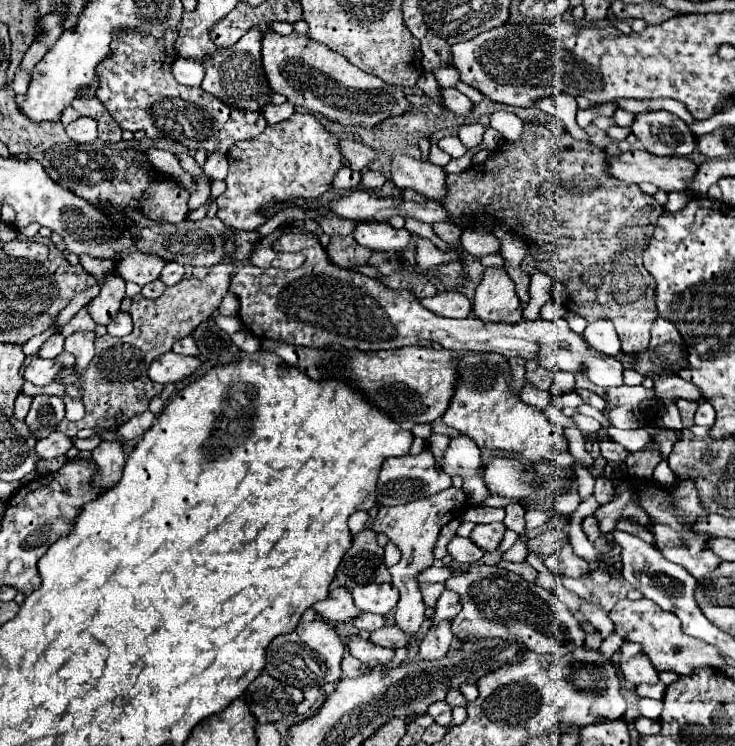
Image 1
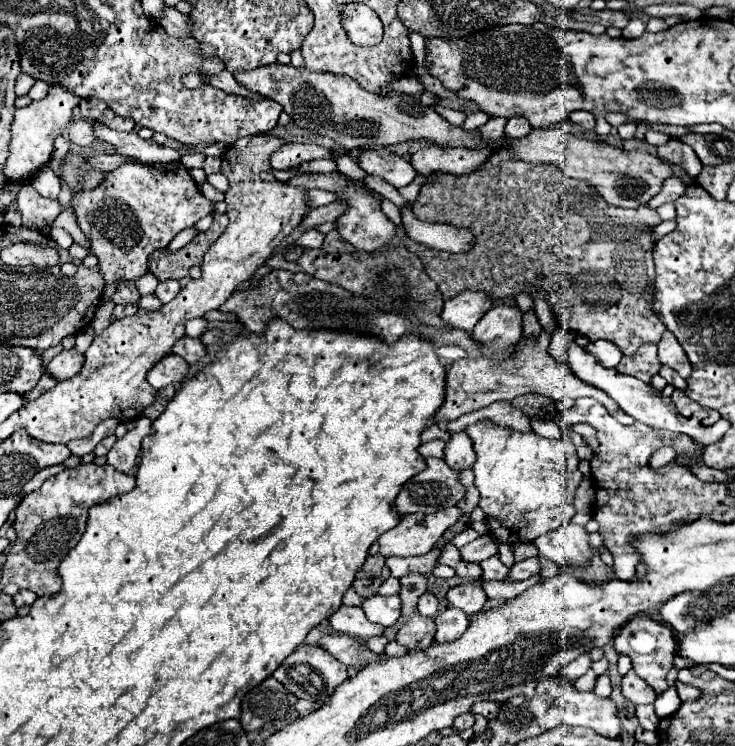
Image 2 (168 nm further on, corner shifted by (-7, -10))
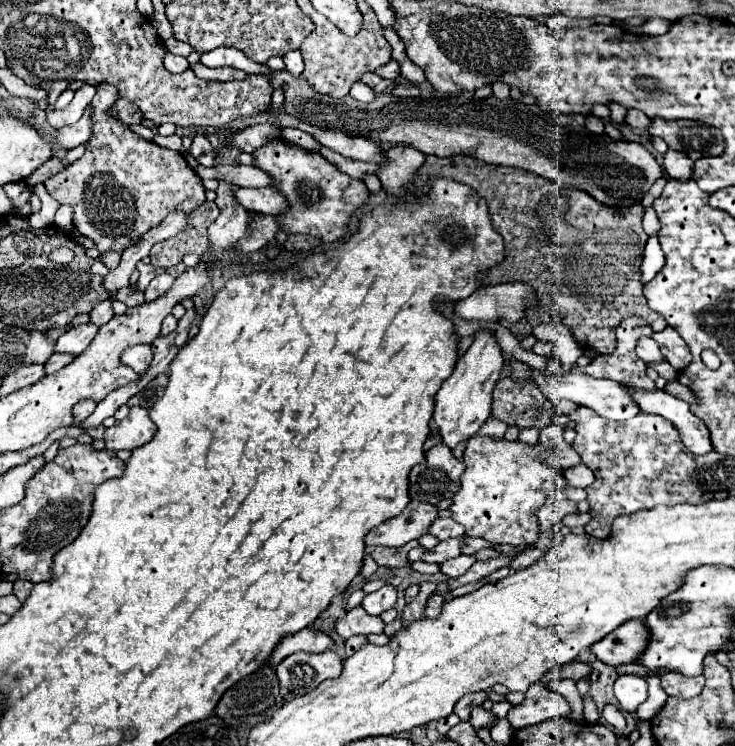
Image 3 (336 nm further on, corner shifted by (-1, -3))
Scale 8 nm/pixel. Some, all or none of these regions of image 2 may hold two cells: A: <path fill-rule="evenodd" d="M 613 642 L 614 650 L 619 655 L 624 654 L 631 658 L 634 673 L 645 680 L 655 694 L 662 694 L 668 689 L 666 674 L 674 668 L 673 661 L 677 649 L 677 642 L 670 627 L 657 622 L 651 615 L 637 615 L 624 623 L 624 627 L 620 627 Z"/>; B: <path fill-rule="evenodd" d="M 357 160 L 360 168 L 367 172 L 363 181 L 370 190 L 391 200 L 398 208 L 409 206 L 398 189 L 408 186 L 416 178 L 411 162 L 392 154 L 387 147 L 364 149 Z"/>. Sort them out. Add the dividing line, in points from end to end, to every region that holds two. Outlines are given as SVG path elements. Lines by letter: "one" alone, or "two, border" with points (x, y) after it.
A: one
B: two, border (367, 174), (379, 175), (397, 189)

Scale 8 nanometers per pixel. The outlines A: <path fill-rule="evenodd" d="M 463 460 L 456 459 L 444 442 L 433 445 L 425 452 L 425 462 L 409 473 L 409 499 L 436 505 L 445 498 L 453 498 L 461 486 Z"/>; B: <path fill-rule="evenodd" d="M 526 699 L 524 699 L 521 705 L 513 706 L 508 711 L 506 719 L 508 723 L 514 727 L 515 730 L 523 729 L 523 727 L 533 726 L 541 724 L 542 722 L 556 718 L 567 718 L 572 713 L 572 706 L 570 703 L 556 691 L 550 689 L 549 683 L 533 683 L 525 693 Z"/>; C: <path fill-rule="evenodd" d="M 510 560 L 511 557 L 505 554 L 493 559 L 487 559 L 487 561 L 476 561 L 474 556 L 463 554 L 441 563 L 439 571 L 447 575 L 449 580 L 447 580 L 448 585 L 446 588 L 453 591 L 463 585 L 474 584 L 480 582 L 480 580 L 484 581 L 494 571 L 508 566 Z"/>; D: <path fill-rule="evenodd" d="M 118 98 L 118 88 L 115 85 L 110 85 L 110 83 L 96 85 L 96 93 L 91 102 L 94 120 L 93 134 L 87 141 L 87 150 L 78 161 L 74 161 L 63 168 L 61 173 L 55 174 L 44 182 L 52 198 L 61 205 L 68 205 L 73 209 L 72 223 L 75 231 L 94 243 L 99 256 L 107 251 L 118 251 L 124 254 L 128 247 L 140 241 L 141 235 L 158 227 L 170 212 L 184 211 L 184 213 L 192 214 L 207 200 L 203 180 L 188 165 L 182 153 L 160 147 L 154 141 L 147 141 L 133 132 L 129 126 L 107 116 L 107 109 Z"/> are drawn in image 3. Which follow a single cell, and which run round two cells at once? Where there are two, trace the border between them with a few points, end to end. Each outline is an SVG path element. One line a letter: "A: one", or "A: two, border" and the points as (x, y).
A: one
B: one
C: two, border (476, 562), (459, 576), (449, 578)
D: one

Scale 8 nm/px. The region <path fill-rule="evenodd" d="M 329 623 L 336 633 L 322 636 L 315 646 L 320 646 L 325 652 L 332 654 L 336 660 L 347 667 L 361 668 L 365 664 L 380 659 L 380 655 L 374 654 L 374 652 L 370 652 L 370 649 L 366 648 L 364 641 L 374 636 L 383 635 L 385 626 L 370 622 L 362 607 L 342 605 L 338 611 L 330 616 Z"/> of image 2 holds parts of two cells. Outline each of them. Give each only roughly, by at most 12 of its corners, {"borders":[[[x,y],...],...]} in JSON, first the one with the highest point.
{"borders":[[[340,606],[329,618],[336,633],[365,639],[383,635],[362,607]],[[340,633],[322,636],[320,646],[347,667],[380,659],[364,642]]]}

